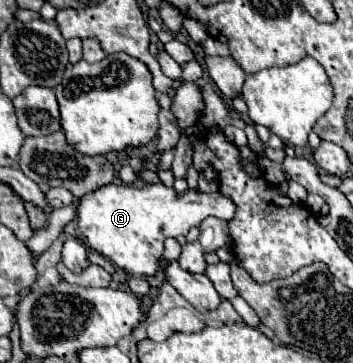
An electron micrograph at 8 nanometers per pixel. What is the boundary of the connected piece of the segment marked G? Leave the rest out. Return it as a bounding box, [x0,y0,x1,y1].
[63,183,233,277]

